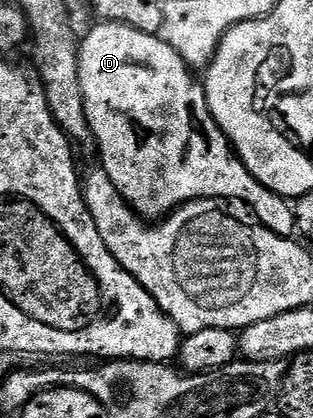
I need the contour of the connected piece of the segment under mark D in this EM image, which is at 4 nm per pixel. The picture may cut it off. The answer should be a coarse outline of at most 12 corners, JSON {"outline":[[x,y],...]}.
{"outline":[[95,24],[86,121],[128,206],[160,221],[241,199],[296,212],[249,173],[159,35]]}

